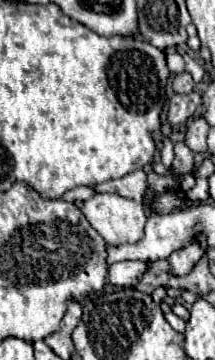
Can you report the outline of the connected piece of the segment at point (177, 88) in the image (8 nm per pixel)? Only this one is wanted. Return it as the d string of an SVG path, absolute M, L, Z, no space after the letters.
M182 72L182 74L174 76L172 90L176 94L190 94L190 92L194 92L194 80L192 80L192 76L188 72Z

